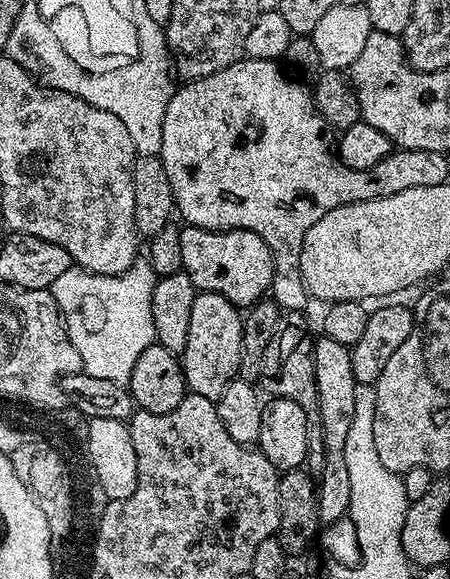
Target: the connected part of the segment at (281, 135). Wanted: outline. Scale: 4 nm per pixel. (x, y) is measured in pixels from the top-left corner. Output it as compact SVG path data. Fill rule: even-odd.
M241 57L235 63L226 65L226 69L218 69L218 73L210 73L210 77L202 77L185 82L184 87L177 86L170 97L170 105L166 105L166 117L162 121L162 149L160 160L166 165L166 177L170 177L170 189L174 193L175 210L184 218L189 227L201 227L207 231L253 231L266 241L274 256L274 270L282 273L290 265L300 265L296 256L296 243L306 241L306 233L310 233L310 225L314 225L330 209L338 209L338 205L350 205L358 201L370 201L390 197L390 193L402 193L402 149L393 150L376 167L368 171L350 169L340 159L337 148L328 140L330 134L324 118L318 113L316 101L311 90L308 91L300 83L291 79L291 74L284 75L285 68L279 62L270 59L250 59Z

